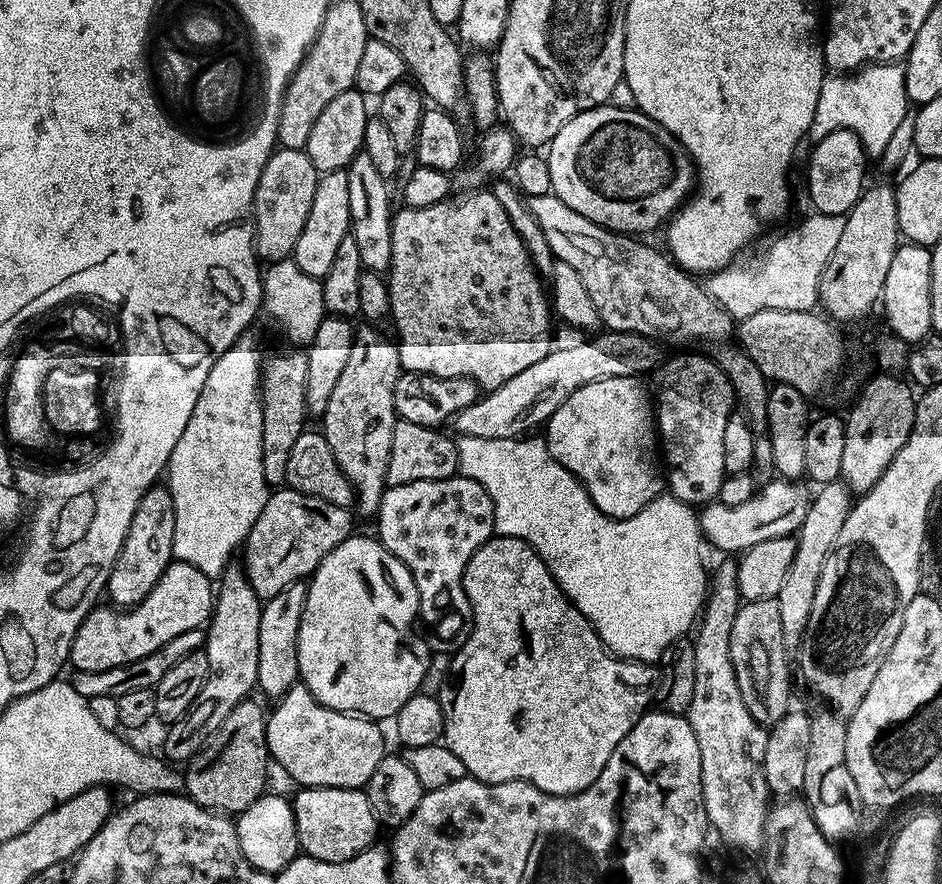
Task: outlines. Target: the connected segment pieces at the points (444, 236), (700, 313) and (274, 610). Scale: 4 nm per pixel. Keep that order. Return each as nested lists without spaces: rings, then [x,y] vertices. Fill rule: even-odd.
[[[476,190],[465,200],[452,204],[451,199],[438,202],[434,206],[422,206],[421,208],[401,207],[392,217],[392,266],[387,273],[388,293],[390,294],[390,316],[396,319],[396,332],[400,335],[398,347],[400,350],[400,367],[405,372],[421,372],[438,378],[470,378],[476,383],[477,389],[491,390],[510,382],[514,374],[522,374],[534,362],[546,358],[546,354],[554,347],[554,328],[548,321],[550,316],[550,304],[546,299],[546,292],[540,289],[541,277],[538,275],[533,263],[528,258],[528,251],[524,249],[522,238],[514,230],[506,210],[498,206],[498,198],[494,198],[491,190]]]
[[[555,194],[527,197],[528,213],[546,234],[556,260],[566,262],[582,278],[586,294],[594,306],[599,323],[609,332],[642,334],[662,344],[682,344],[694,340],[709,342],[706,349],[731,382],[733,395],[743,413],[769,412],[770,384],[757,363],[733,338],[735,319],[717,303],[706,288],[684,272],[671,257],[644,244],[630,234],[611,232],[609,228],[582,218],[578,210],[570,210]]]
[[[301,582],[286,586],[274,598],[263,601],[258,626],[258,678],[256,688],[264,691],[271,698],[286,695],[296,683],[300,674],[296,643],[298,626],[302,622],[302,610],[308,593],[307,583]]]

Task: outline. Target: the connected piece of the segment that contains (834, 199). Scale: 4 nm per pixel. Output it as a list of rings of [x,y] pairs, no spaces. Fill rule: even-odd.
[[[838,130],[815,141],[816,149],[808,160],[808,181],[806,187],[819,211],[826,214],[842,215],[860,200],[860,193],[866,187],[864,181],[864,160],[866,153],[856,132]]]

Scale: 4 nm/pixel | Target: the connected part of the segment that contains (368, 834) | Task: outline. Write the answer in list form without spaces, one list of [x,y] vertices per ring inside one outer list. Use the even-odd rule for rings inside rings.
[[[301,787],[299,791],[300,793],[292,800],[292,809],[296,814],[296,825],[299,830],[300,847],[303,855],[313,856],[322,862],[341,864],[343,860],[354,858],[377,843],[378,821],[367,795],[361,789]]]

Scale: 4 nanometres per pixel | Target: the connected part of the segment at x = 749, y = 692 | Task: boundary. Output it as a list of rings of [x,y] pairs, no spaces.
[[[749,600],[741,603],[730,630],[730,658],[733,660],[734,674],[737,675],[738,687],[745,699],[746,706],[753,717],[761,722],[775,722],[790,711],[788,699],[792,696],[792,676],[788,673],[790,650],[782,634],[782,618],[778,618],[776,600]]]

